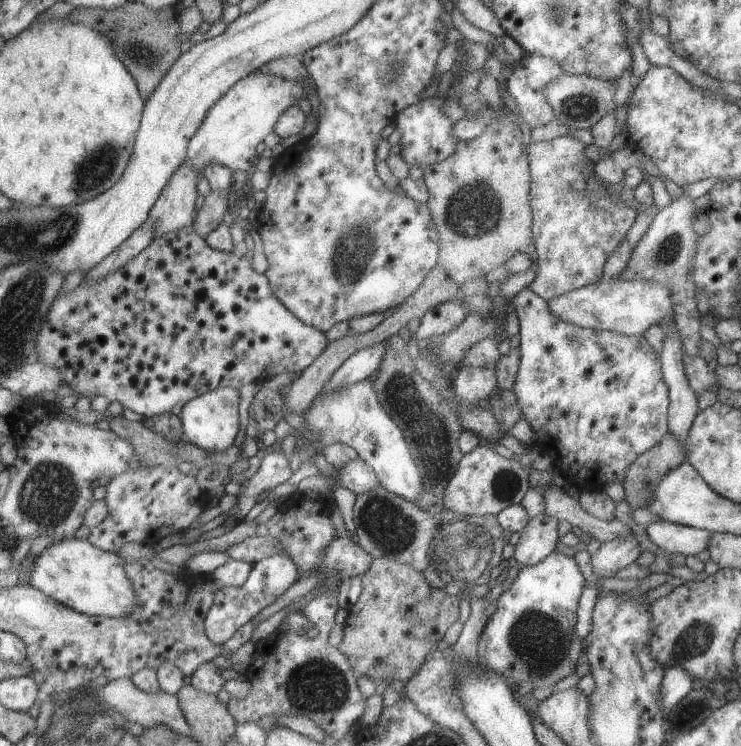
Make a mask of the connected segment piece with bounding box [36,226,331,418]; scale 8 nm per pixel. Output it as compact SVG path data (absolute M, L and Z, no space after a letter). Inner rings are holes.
M194 226L182 228L177 232L156 236L145 250L130 260L118 271L112 272L96 281L84 279L77 287L69 292L60 292L53 301L44 325L40 330L39 344L36 348L37 362L56 366L64 376L64 384L72 386L80 396L89 399L95 396L105 396L110 403L122 404L143 418L169 413L180 415L184 406L191 400L221 387L241 388L249 382L257 383L273 378L283 373L300 373L311 366L315 359L326 351L331 341L317 327L302 321L287 305L273 292L272 284L266 273L259 274L248 256L239 257L235 252L223 252L213 248L206 237L201 236Z

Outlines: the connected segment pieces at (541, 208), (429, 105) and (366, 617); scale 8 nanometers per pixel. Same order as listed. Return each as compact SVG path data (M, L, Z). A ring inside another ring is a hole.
M563 130L560 137L555 137L550 141L541 141L538 143L529 143L526 152L528 157L528 167L530 170L530 189L529 189L529 204L532 212L532 239L533 239L533 250L531 252L533 265L532 269L535 272L535 279L532 280L528 288L531 292L540 296L543 300L549 302L549 300L554 299L556 296L568 293L576 288L584 287L585 285L590 285L601 280L603 274L603 267L607 257L616 249L617 244L619 244L623 239L625 239L625 232L629 230L631 224L635 220L637 214L636 210L631 210L631 208L621 208L620 204L614 204L609 200L605 194L604 189L601 187L605 183L604 180L597 179L593 173L593 163L590 162L584 155L583 149L585 145L583 143L577 142L575 139L571 139Z
M433 94L396 114L393 123L400 134L398 141L400 155L407 166L431 167L433 163L442 161L456 151L456 144L459 140L452 135L454 122L443 113L445 100Z
M387 557L376 558L362 579L364 591L358 604L348 612L343 623L344 636L339 649L349 657L359 676L367 675L378 682L383 679L387 682L393 679L405 682L420 670L424 660L433 651L442 646L441 638L445 630L457 620L458 603L463 596L449 596L441 589L431 588L422 572Z

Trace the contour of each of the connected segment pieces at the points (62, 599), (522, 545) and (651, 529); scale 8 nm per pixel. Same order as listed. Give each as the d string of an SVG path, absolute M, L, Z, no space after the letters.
M73 537L52 542L32 560L28 582L57 602L93 616L127 616L140 603L136 600L136 586L127 574L126 561L119 553L103 550L89 539Z
M539 513L530 517L519 533L519 539L513 548L513 559L519 567L541 562L557 548L558 520L548 514Z
M658 520L647 525L646 536L665 552L695 556L708 548L711 532Z

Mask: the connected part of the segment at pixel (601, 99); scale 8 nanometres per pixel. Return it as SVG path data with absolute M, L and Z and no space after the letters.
M561 74L551 79L544 87L543 94L552 108L554 118L564 125L564 129L590 128L599 122L613 107L615 83L589 75Z

